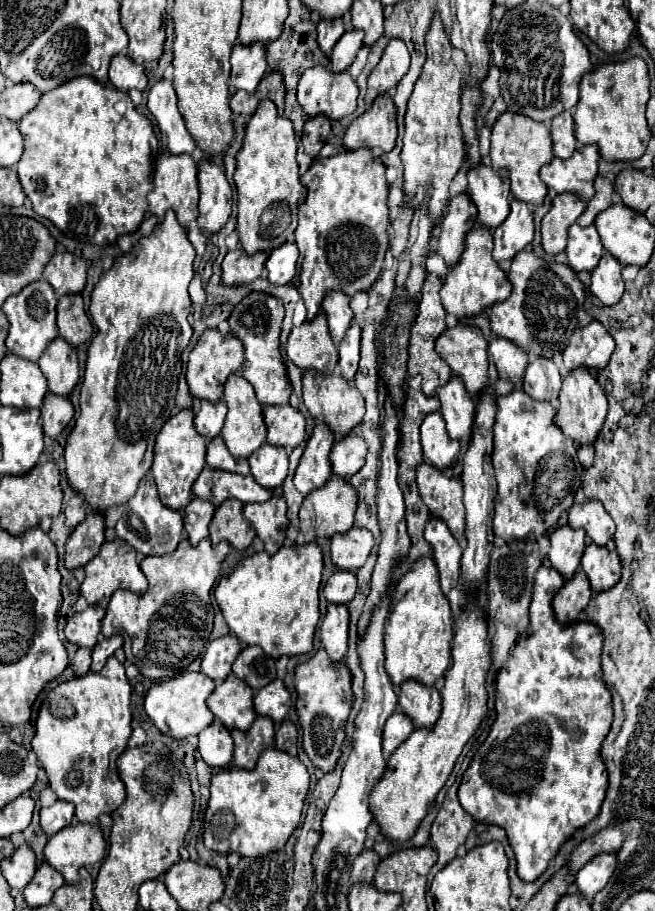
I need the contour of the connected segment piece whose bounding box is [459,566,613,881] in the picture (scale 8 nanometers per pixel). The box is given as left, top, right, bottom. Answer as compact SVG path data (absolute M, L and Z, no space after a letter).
M552 567L539 569L529 607L529 627L523 631L513 655L497 675L497 719L459 785L461 807L473 815L473 819L499 825L507 831L509 845L517 859L517 875L523 881L539 879L573 831L585 827L599 815L609 785L601 745L613 721L611 691L603 681L601 669L603 631L589 621L559 623L553 613L552 599L565 579L556 570L546 570L554 569Z

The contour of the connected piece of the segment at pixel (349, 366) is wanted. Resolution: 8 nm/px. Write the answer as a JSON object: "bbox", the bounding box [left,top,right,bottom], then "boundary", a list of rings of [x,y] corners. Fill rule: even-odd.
{"bbox":[339,325,361,383],"boundary":[[[351,325],[347,331],[345,339],[339,345],[339,367],[341,367],[341,377],[353,383],[353,377],[357,373],[357,363],[359,363],[359,339],[361,331],[357,325]]]}

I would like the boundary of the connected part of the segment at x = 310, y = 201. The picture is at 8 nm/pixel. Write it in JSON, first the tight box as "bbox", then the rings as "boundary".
{"bbox":[295,149,389,319],"boundary":[[[357,149],[333,155],[329,159],[317,159],[311,169],[301,175],[301,183],[307,187],[307,199],[299,205],[299,225],[295,229],[295,241],[301,251],[301,273],[297,279],[297,291],[301,293],[305,307],[307,307],[307,319],[315,319],[323,297],[329,291],[341,291],[349,297],[353,297],[359,291],[369,289],[379,273],[381,263],[385,257],[385,251],[389,247],[389,239],[385,233],[387,227],[387,185],[385,185],[385,165],[371,149]]]}

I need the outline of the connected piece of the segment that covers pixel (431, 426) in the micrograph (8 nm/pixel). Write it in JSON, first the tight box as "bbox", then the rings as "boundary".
{"bbox":[421,413,459,469],"boundary":[[[429,413],[421,423],[421,447],[427,463],[433,463],[437,469],[447,469],[459,455],[459,441],[451,439],[445,431],[445,419],[441,413]]]}

